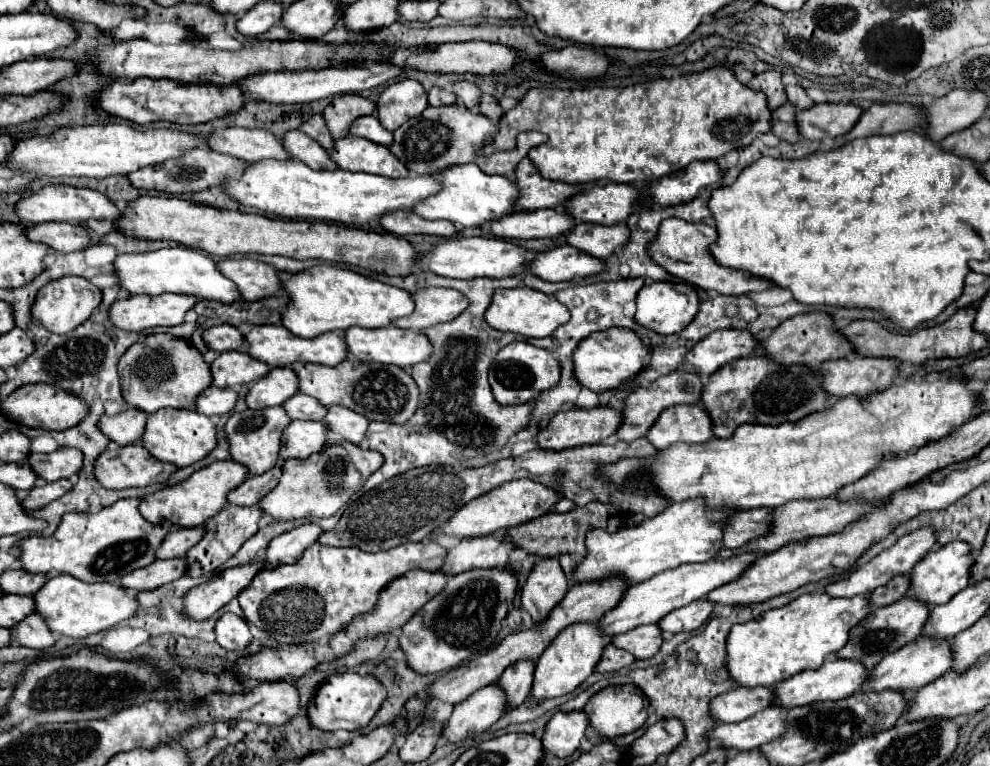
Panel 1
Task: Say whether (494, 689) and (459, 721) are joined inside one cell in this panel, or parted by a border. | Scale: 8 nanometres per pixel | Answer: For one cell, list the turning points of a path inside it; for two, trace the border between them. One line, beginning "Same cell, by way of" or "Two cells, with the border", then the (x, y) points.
Same cell, by way of (475, 703)

